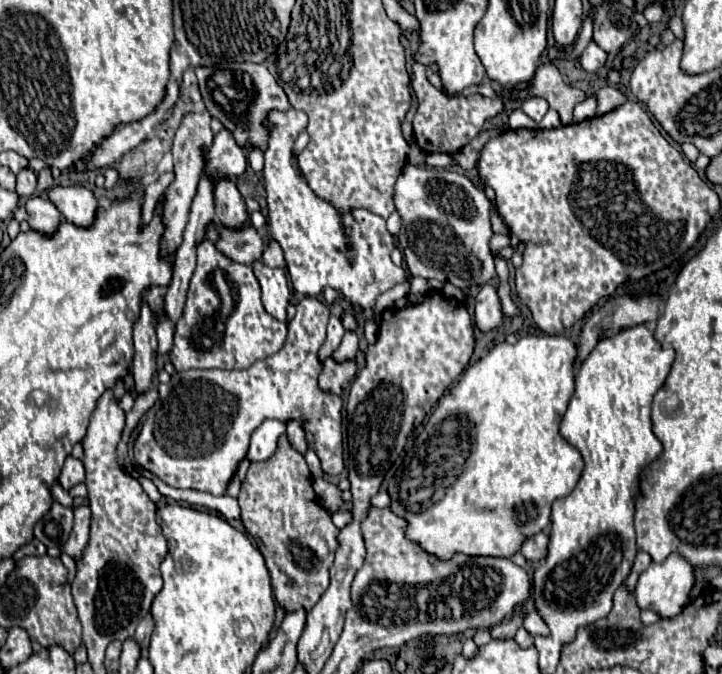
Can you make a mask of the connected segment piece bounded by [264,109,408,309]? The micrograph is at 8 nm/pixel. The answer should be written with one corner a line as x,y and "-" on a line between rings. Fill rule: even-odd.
296,109
272,111
268,123
274,125
268,151
264,153
268,233
272,239
280,241
284,249
294,289
302,295
320,295
322,289
330,285
342,291
354,307
374,309
380,293
408,281
408,273
390,259
394,239
386,229
386,221
366,209
354,209
340,217
328,201
312,193
306,179
300,175
296,157
292,155
292,145
298,133
306,129
306,113
-
348,243
352,249
346,247

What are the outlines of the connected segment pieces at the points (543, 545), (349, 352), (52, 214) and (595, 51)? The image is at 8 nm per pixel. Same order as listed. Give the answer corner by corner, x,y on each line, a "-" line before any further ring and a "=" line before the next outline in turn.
536,533
532,537
528,537
522,547
520,553
526,559
544,559
546,557
546,549
548,549
548,537
544,533
=
348,331
348,333
344,335
340,347
338,347
330,357
332,357
336,363
344,363
344,361
354,359
356,353
358,353
358,337
356,337
356,333
350,333
350,331
=
34,195
28,199
26,203
26,211
28,211
28,225
30,229
42,233
42,235
54,235
56,227
60,225
60,211
54,207
52,201
48,201
46,197
=
590,41
588,47
580,55
580,67
588,73
594,73
600,67
604,67
604,63
606,63
606,51
600,49
594,41

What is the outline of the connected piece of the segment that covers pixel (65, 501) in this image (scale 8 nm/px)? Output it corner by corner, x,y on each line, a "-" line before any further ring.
54,483
54,485
50,487
50,495
52,495
52,499
58,501
60,505
64,505
64,507
72,507
72,497
60,487
60,483

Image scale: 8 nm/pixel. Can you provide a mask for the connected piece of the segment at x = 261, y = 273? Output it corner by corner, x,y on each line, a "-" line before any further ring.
262,263
254,265
254,273
262,287
262,305
278,321
286,321
286,307
290,301
288,275
284,269
270,269

